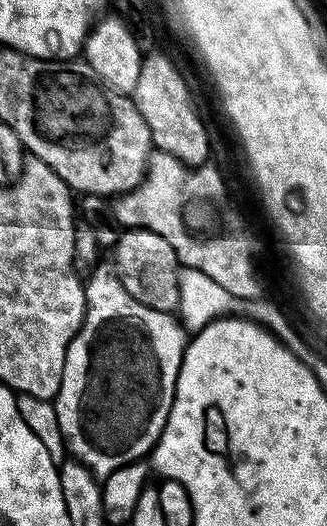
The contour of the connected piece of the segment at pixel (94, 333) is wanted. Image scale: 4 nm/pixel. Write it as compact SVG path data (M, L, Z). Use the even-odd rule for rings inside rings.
M98 264L93 269L93 273L88 275L85 282L85 319L81 325L81 330L74 336L67 348L67 356L63 364L61 387L55 399L58 427L61 430L61 437L64 438L64 445L67 447L68 453L76 461L82 462L92 474L98 476L108 476L111 472L115 472L119 468L140 463L144 459L141 457L144 454L146 457L152 451L153 447L156 446L157 441L161 438L161 433L165 431L167 416L173 403L173 393L177 387L177 373L181 367L181 361L185 355L187 345L186 327L170 311L156 310L147 304L143 304L136 293L134 295L129 294L128 288L125 287L128 285L112 269L110 270L105 267L105 264Z

